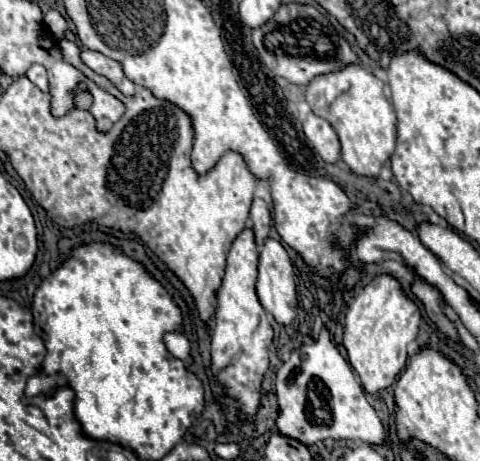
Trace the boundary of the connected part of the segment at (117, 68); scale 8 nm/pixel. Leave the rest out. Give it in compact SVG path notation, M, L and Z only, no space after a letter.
M91 49L81 51L81 61L89 69L93 69L95 73L107 77L123 95L133 95L135 93L135 85L125 77L125 73L123 73L123 69L121 69L121 65L117 61L105 57L105 55L97 53L97 51L91 51Z

